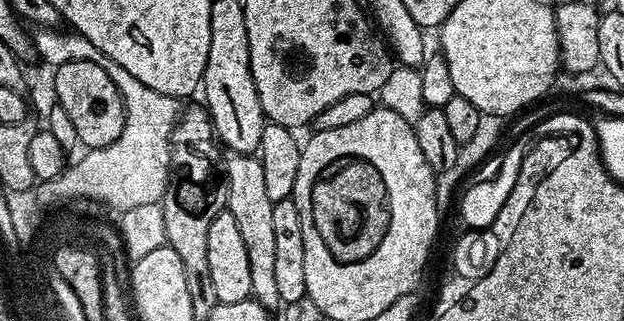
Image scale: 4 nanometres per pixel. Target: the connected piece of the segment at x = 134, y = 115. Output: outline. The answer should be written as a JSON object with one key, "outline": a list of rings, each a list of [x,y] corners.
{"outline":[[[41,28],[36,31],[35,43],[37,58],[46,66],[58,67],[75,60],[87,60],[91,64],[99,64],[107,76],[111,76],[111,84],[121,94],[121,99],[125,105],[125,123],[123,132],[111,144],[106,146],[94,146],[84,151],[85,155],[78,160],[77,166],[66,165],[65,171],[57,178],[53,178],[53,194],[70,194],[73,200],[80,198],[90,198],[93,202],[102,202],[105,206],[110,206],[116,212],[124,212],[131,208],[142,207],[143,204],[158,204],[165,195],[165,190],[171,181],[171,159],[169,157],[169,137],[175,128],[177,119],[181,117],[183,109],[182,103],[171,96],[163,96],[163,92],[155,92],[155,88],[147,88],[147,84],[142,84],[140,80],[135,80],[123,64],[115,64],[111,56],[99,52],[91,40],[87,40],[82,34],[68,32],[60,34],[62,31],[57,28]]]}

